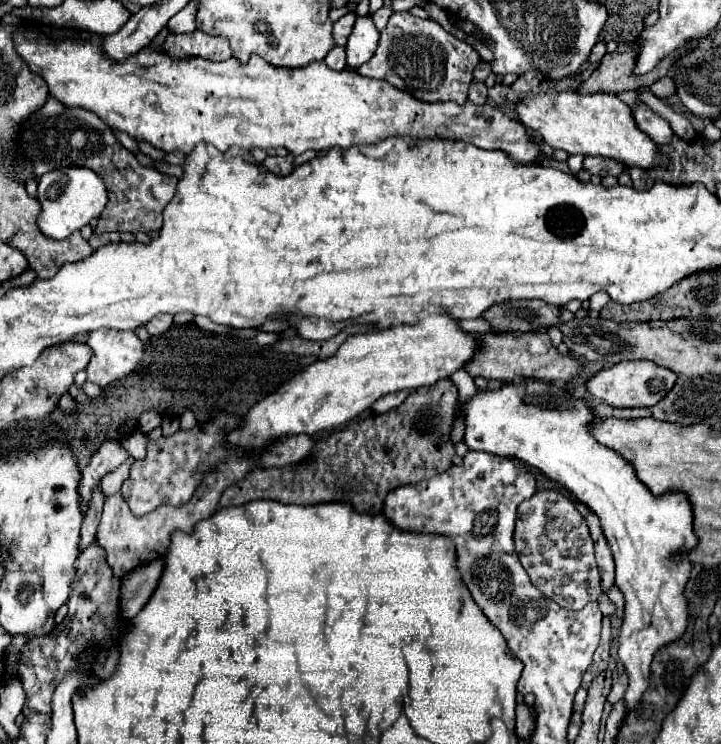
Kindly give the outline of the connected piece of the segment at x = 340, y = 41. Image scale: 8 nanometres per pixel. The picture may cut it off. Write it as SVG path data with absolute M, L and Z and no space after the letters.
M347 13L345 17L341 17L341 19L335 23L335 27L333 27L333 37L335 37L335 43L337 43L337 45L341 45L341 47L347 45L347 37L349 37L349 33L351 33L351 29L353 29L355 19L357 19L355 13Z

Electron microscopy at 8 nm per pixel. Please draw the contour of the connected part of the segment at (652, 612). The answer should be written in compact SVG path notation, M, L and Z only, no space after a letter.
M523 379L521 383L505 383L503 387L499 389L485 389L485 391L477 391L467 403L459 403L459 411L457 411L457 417L465 419L465 435L463 435L463 441L469 449L473 451L487 451L487 453L493 453L493 455L499 455L499 457L511 457L511 459L517 459L521 463L525 463L527 467L533 467L537 469L545 479L553 481L555 485L559 487L565 487L579 503L587 505L599 519L601 519L601 529L603 529L603 535L613 551L613 557L615 557L615 587L623 593L625 597L625 617L623 617L623 625L621 625L621 633L619 633L619 659L621 663L625 665L625 671L629 675L629 687L627 687L627 693L625 693L625 701L627 701L627 707L633 707L633 703L637 703L637 699L641 699L641 695L645 693L645 687L649 685L649 665L653 661L653 655L657 653L657 647L665 645L665 643L671 643L673 639L681 637L685 633L685 623L687 623L687 611L685 611L685 595L681 595L681 591L685 589L685 583L689 579L689 573L691 573L691 563L685 555L681 555L681 551L691 551L697 547L699 539L697 535L693 533L693 511L691 511L691 501L689 497L683 493L683 491L667 491L667 493L661 493L661 495L653 495L639 479L637 479L637 473L635 473L635 467L623 457L619 455L617 451L611 451L609 447L601 445L593 435L591 435L591 423L595 423L599 417L595 417L595 411L593 407L585 401L585 399L577 399L573 397L569 391L553 385L553 383L541 383L537 379Z

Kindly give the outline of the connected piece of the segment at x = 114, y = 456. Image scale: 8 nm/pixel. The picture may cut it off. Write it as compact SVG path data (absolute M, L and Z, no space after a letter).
M103 441L101 447L93 453L89 465L81 471L81 485L79 485L81 499L87 503L93 487L97 487L109 471L113 471L121 463L125 463L127 457L129 457L129 453L121 447L119 441Z

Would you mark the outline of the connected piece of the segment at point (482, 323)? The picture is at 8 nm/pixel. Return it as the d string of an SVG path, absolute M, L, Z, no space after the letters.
M482 318L477 319L459 319L459 326L468 333L492 333L493 329L487 321Z

